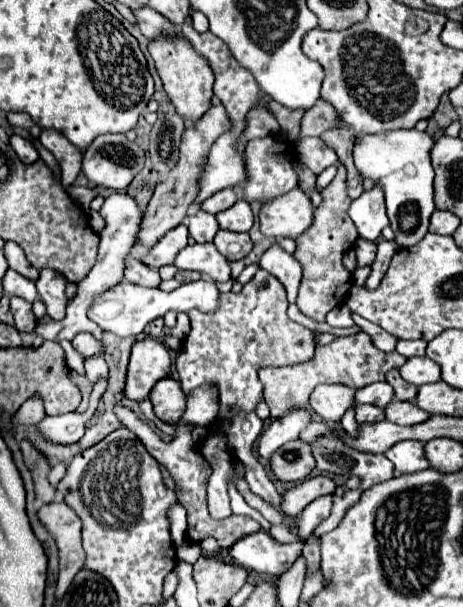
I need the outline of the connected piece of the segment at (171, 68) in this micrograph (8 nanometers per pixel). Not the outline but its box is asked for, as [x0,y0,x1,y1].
[148,36,214,122]

